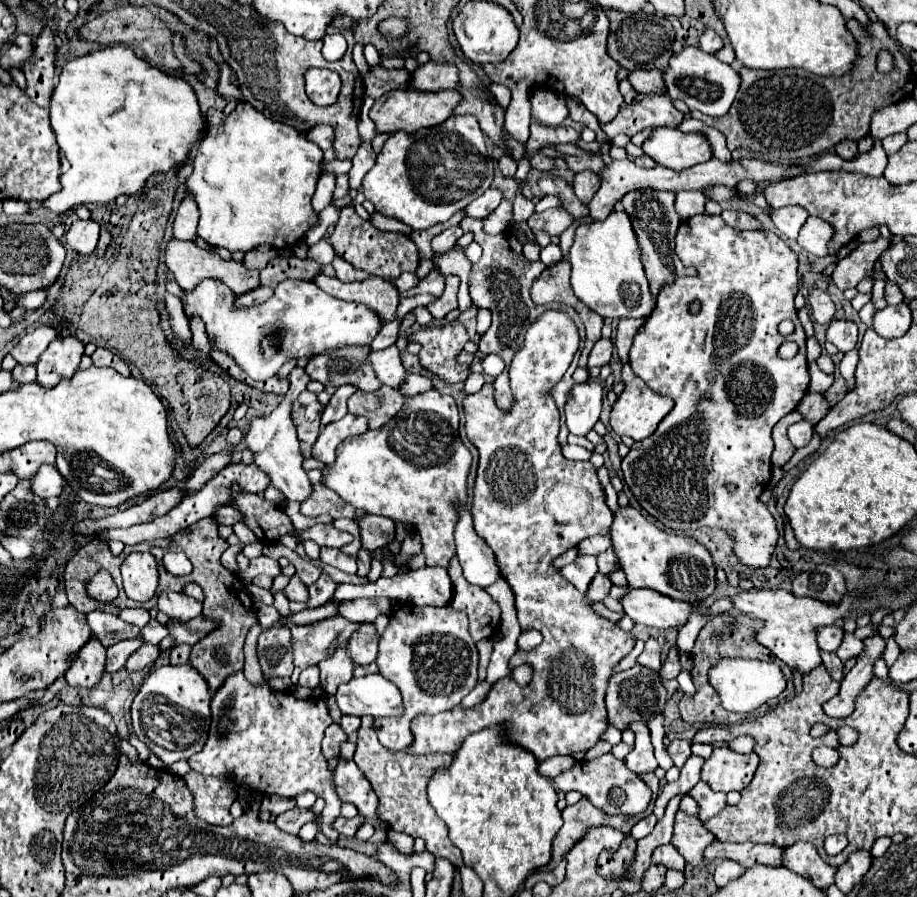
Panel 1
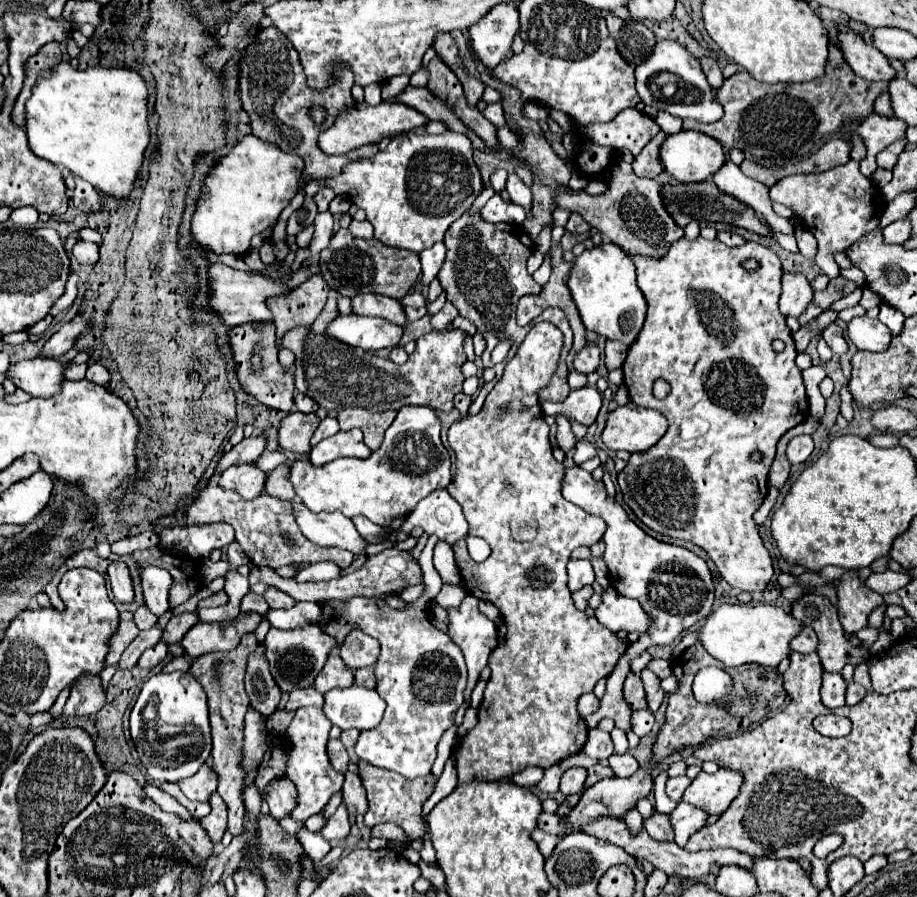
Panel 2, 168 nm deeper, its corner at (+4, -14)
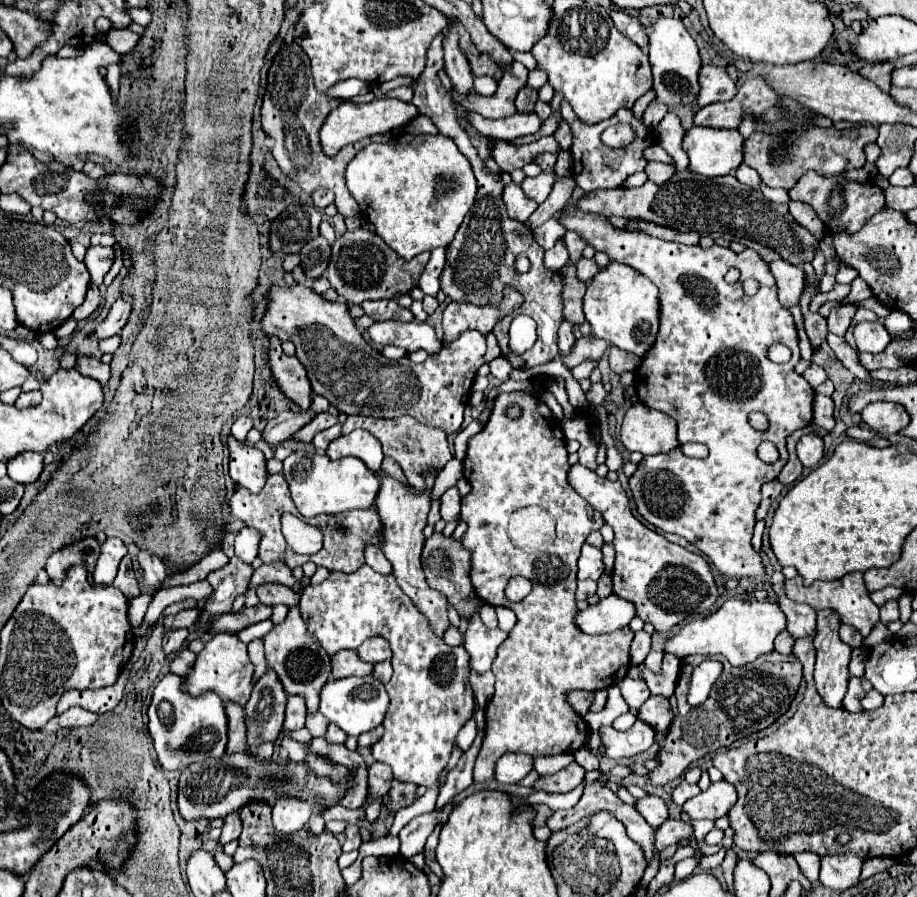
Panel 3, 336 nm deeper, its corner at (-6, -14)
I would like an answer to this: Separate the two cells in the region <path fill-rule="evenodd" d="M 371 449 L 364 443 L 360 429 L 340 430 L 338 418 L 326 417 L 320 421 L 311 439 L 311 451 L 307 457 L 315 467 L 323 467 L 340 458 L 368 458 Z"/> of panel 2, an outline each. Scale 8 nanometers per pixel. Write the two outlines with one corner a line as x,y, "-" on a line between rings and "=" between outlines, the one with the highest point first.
326,417
320,421
314,436
311,439
311,446
315,446
317,443
320,443
322,439
326,439
327,437
331,437
331,435
336,435
339,433
340,425
338,418
336,417
=
355,428
350,431
340,430
336,435
322,439
320,443
311,446
307,458
315,467
323,467
335,459
368,458
370,454
371,449
364,443
363,432

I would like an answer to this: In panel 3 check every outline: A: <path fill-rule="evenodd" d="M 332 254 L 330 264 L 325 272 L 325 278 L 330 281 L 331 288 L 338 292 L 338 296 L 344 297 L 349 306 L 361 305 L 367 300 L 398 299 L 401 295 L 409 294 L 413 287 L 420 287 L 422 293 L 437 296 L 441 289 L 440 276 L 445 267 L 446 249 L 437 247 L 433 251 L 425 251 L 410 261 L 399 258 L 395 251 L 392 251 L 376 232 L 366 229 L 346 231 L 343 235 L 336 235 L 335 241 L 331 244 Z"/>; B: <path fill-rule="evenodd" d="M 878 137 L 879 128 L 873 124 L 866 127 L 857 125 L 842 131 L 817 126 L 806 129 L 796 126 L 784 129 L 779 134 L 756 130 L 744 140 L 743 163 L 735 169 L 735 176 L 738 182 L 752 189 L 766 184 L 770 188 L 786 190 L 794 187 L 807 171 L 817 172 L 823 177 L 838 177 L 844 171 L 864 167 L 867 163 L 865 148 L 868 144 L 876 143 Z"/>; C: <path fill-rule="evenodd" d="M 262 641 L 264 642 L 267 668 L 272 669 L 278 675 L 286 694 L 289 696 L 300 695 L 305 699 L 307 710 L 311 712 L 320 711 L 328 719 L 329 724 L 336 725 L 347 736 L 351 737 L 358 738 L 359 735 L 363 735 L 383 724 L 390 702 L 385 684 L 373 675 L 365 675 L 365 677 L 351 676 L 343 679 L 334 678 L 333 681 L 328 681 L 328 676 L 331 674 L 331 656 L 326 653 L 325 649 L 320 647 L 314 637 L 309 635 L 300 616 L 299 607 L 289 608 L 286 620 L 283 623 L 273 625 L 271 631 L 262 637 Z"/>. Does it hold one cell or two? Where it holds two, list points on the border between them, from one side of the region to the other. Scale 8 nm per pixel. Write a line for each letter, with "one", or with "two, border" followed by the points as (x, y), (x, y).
A: two, border (431, 252), (417, 279), (417, 285)
B: two, border (743, 163), (757, 172), (761, 183)
C: two, border (327, 680), (319, 691), (319, 710)

